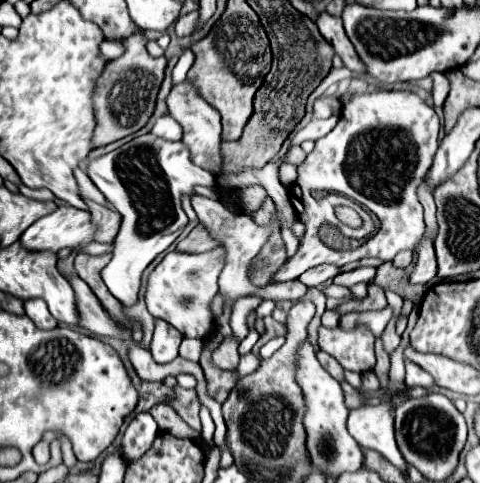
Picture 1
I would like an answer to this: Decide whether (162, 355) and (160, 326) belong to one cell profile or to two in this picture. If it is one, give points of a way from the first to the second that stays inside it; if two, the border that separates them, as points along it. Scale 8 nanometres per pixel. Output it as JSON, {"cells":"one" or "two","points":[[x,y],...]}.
{"cells":"one","points":[[168,352]]}

